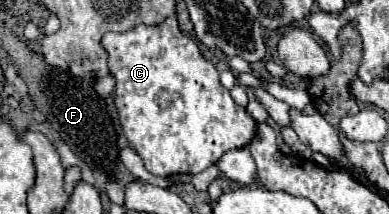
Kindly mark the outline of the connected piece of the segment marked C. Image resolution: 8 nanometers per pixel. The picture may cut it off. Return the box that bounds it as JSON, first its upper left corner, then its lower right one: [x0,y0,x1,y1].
[101,19,257,177]

